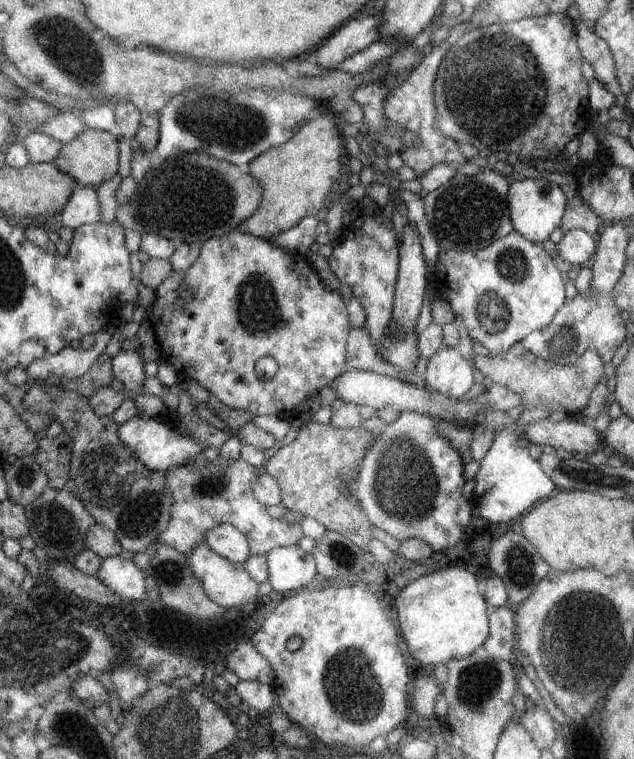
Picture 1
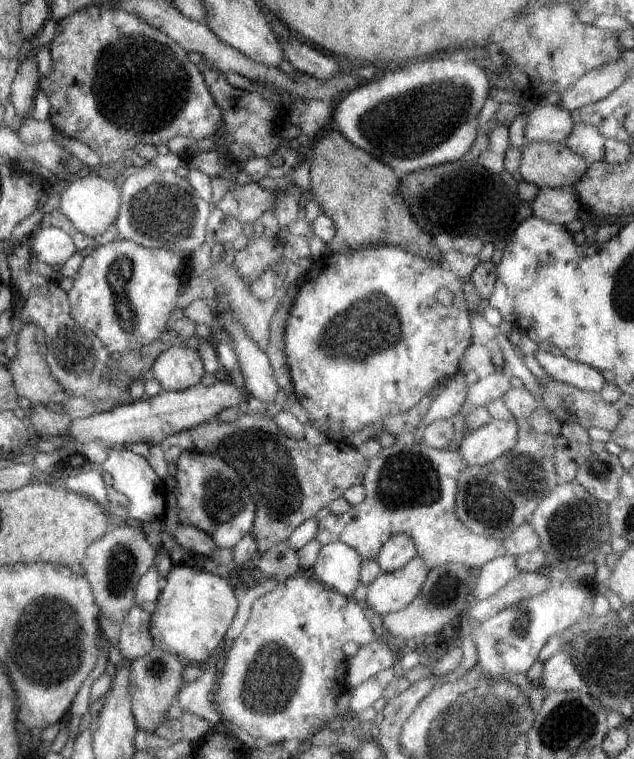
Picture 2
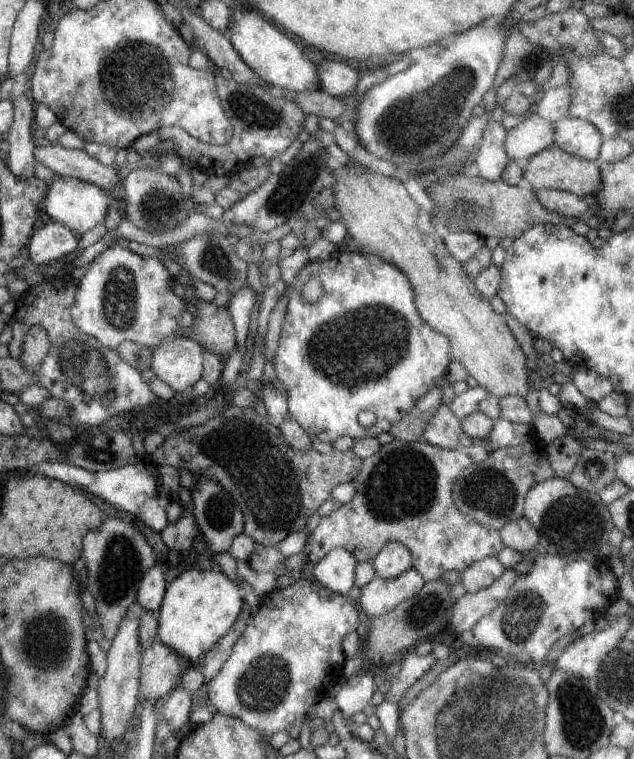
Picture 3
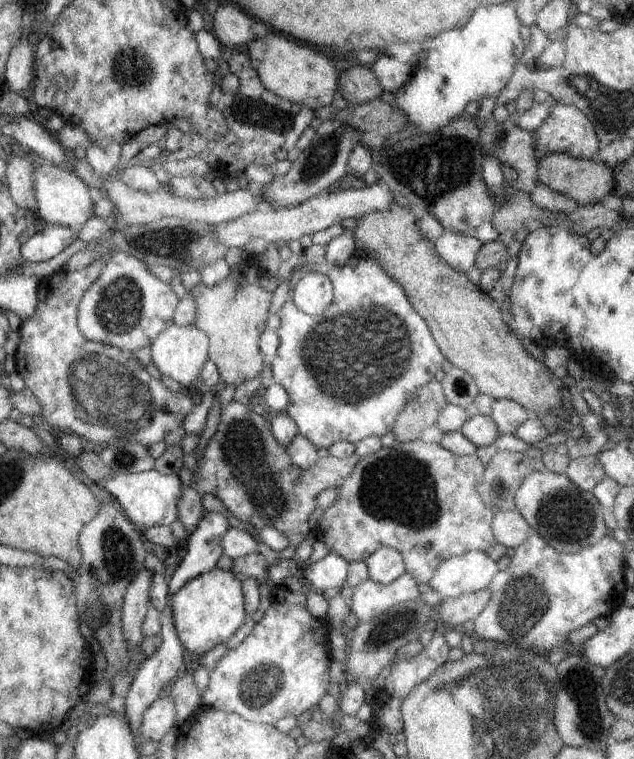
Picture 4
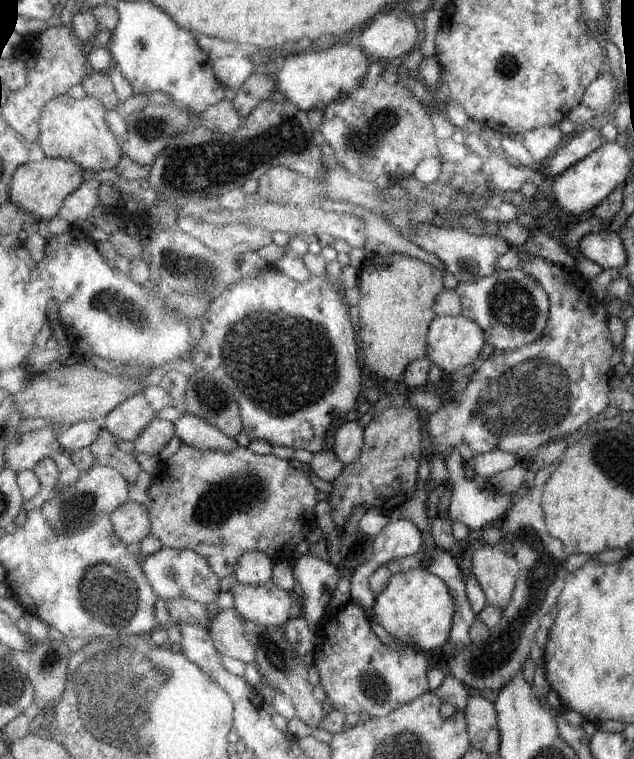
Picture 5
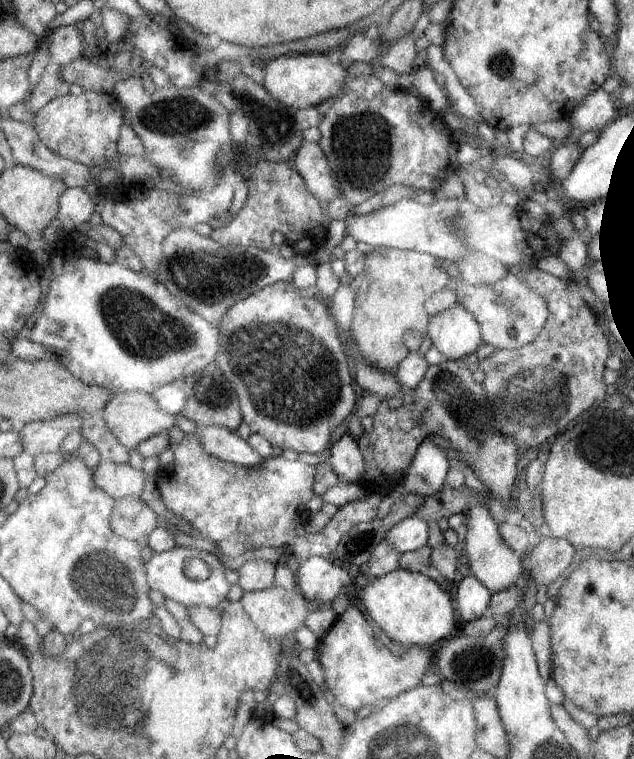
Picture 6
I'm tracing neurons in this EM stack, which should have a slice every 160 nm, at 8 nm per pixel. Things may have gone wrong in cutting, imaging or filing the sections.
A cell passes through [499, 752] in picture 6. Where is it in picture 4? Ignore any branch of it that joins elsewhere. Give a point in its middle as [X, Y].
[159, 717]

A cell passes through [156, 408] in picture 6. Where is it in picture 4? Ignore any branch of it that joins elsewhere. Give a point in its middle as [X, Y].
[507, 416]

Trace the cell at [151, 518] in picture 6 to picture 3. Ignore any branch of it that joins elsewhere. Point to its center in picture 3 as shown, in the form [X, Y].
[518, 535]

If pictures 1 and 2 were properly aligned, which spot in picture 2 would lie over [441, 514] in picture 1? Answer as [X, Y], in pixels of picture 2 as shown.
[192, 514]

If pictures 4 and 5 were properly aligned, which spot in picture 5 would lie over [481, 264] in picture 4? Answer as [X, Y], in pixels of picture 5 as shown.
[152, 264]

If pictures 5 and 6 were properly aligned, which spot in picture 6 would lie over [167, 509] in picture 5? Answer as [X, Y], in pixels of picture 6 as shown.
[167, 509]

